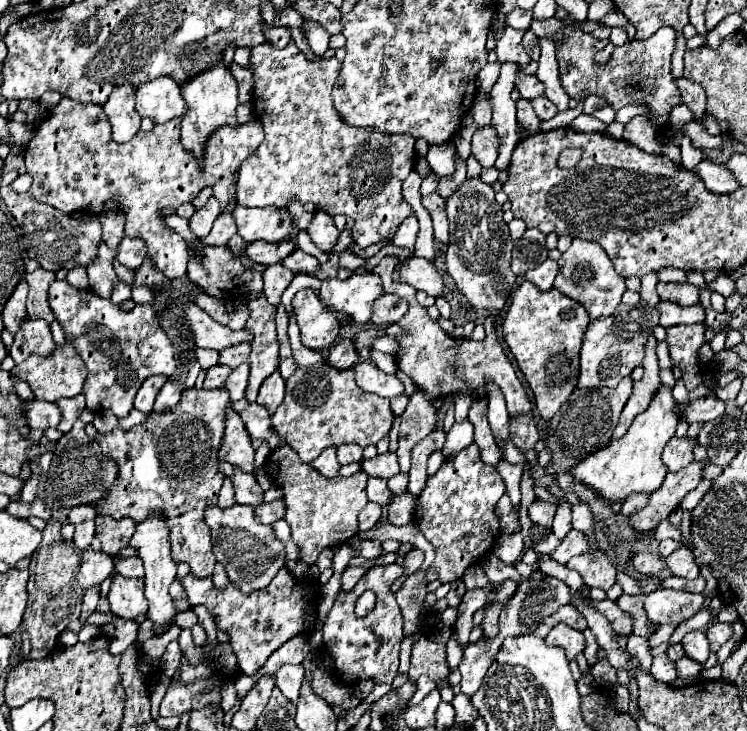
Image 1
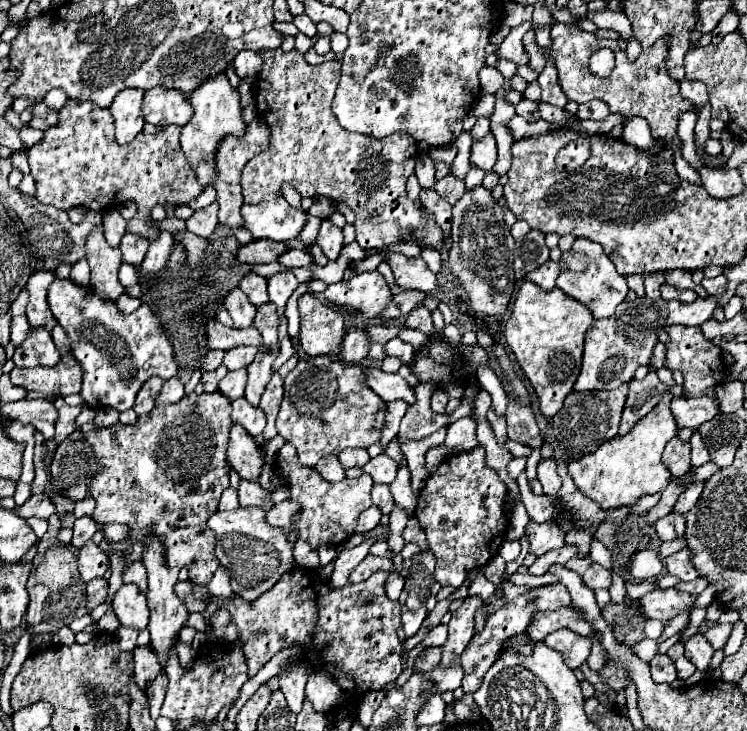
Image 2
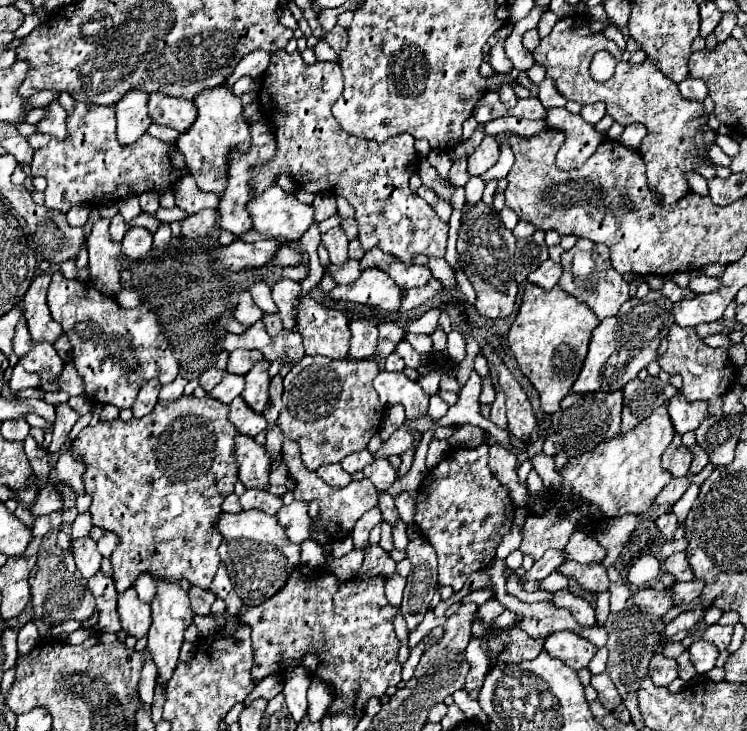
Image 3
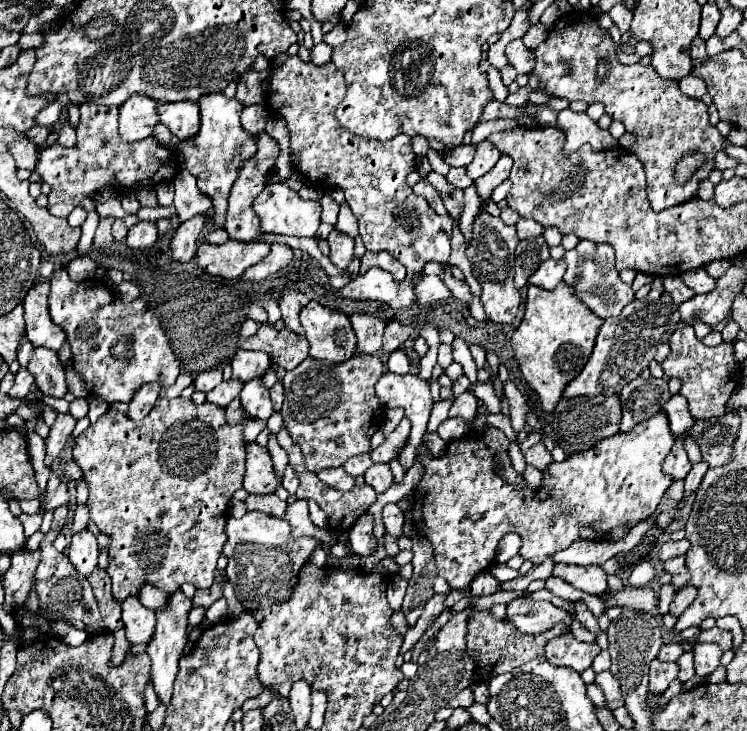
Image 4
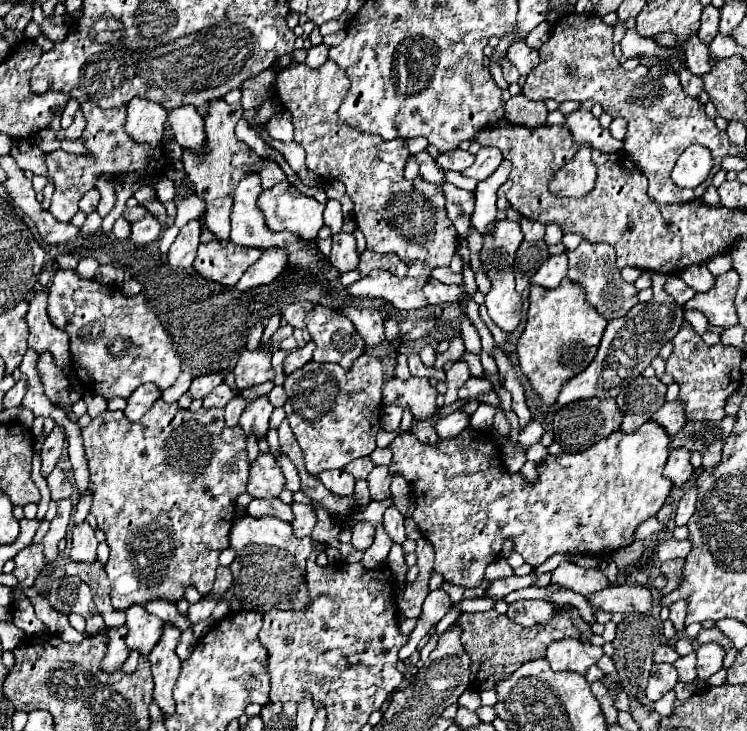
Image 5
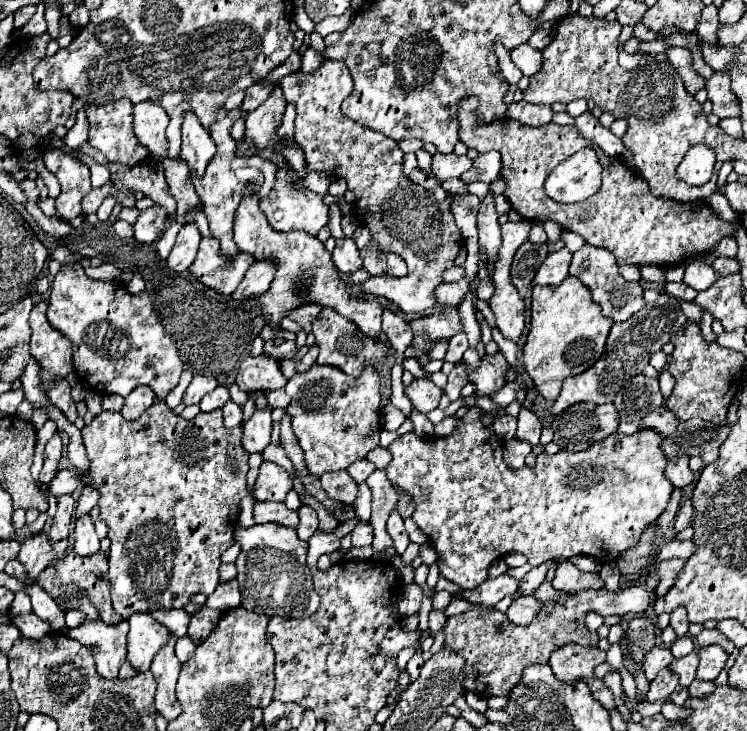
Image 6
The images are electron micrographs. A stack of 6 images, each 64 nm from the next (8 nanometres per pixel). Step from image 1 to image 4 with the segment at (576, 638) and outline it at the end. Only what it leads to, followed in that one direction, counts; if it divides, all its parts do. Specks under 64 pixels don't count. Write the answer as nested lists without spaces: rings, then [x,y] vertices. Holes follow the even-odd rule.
[[[570,632],[552,638],[552,642],[548,642],[546,646],[546,658],[548,662],[556,664],[556,666],[568,666],[576,672],[582,672],[586,668],[590,668],[592,660],[598,656],[600,648],[596,644],[586,644],[576,640]]]

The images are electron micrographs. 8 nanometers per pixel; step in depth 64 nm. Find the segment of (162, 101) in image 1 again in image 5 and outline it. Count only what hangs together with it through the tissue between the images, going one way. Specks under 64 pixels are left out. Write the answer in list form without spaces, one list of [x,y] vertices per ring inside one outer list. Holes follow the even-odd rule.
[[[180,106],[168,112],[168,126],[182,148],[200,152],[204,146],[204,120],[194,106]]]

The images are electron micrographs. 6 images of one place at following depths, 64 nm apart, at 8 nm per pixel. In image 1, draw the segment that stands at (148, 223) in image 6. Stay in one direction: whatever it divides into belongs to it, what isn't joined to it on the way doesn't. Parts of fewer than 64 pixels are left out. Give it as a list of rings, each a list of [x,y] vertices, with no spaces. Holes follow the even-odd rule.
[[[124,238],[120,242],[116,260],[122,266],[126,266],[130,270],[136,270],[136,268],[140,268],[140,264],[144,262],[144,258],[146,258],[146,246],[144,246],[144,242],[140,242],[138,238]]]

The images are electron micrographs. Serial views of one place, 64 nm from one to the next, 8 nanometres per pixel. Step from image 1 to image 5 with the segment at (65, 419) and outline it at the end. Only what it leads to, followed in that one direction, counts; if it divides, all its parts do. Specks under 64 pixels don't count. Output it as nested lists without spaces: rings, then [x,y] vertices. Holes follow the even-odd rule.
[[[56,424],[54,430],[46,436],[44,446],[42,446],[42,476],[44,476],[44,478],[54,470],[54,466],[56,466],[56,462],[58,462],[62,450],[64,450],[64,438],[66,438],[66,432],[64,432],[64,428],[58,426],[58,424]]]

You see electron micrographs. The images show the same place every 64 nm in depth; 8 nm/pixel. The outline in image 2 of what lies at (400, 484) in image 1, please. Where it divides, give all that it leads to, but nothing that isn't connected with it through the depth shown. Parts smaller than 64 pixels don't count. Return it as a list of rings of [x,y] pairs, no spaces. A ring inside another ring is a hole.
[[[400,468],[400,470],[398,470],[398,476],[396,476],[396,480],[392,482],[390,490],[392,490],[392,496],[394,496],[396,504],[402,506],[408,514],[414,514],[416,496],[414,496],[412,490],[410,490],[410,472],[408,472],[408,468]]]

